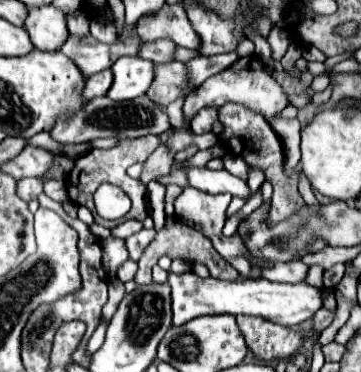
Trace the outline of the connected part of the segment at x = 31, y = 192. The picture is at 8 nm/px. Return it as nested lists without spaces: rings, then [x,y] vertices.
[[[20,179],[18,181],[18,195],[24,201],[32,201],[42,193],[42,179]]]

